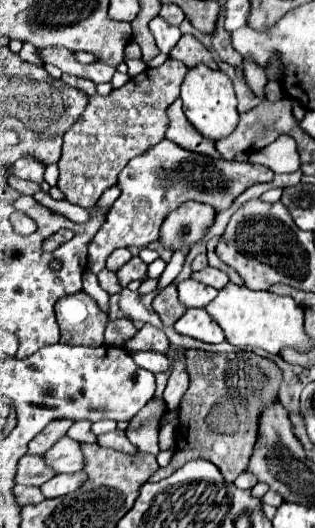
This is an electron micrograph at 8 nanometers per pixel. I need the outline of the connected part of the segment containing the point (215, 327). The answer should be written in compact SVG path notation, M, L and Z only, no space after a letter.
M188 309L176 323L174 329L180 335L188 335L192 339L204 341L204 343L222 343L224 333L216 321L204 311L204 309Z

